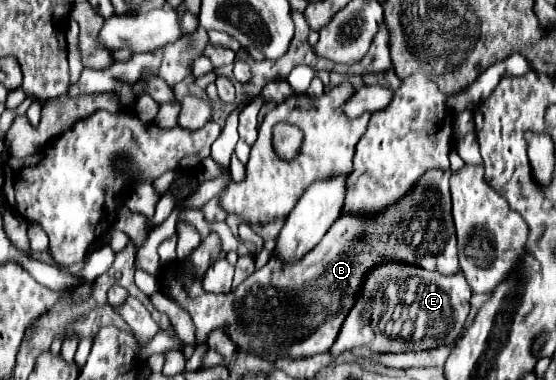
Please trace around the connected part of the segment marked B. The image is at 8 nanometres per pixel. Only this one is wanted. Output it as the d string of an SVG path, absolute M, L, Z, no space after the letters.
M431 169L419 177L413 189L387 211L377 215L371 213L369 217L357 217L357 213L339 217L321 243L299 261L281 261L279 257L271 257L265 267L257 269L243 285L237 287L237 291L229 295L211 295L201 289L203 271L222 252L220 239L215 233L211 233L191 253L197 279L173 265L165 269L161 285L165 285L165 295L181 305L193 319L223 319L223 325L215 329L227 327L235 345L247 353L263 359L285 357L285 353L289 357L325 353L335 343L349 309L355 305L365 273L369 273L375 265L381 265L381 261L417 265L441 275L457 273L459 261L451 219L449 177L449 169Z

